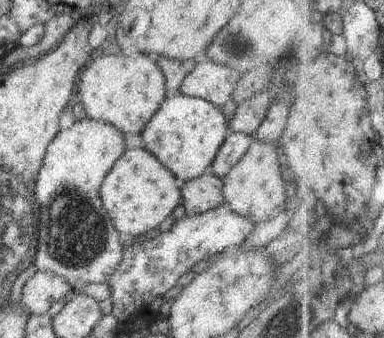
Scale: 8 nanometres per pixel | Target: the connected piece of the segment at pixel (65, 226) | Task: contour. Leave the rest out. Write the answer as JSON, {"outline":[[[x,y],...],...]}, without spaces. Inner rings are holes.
{"outline":[[[88,117],[74,122],[67,130],[61,128],[55,139],[47,146],[35,184],[36,203],[41,206],[42,211],[39,214],[40,232],[34,265],[37,271],[59,276],[75,292],[83,292],[89,284],[105,284],[121,263],[121,244],[124,237],[113,227],[99,197],[99,190],[105,176],[125,150],[124,138],[115,128],[103,122],[90,120]]]}

